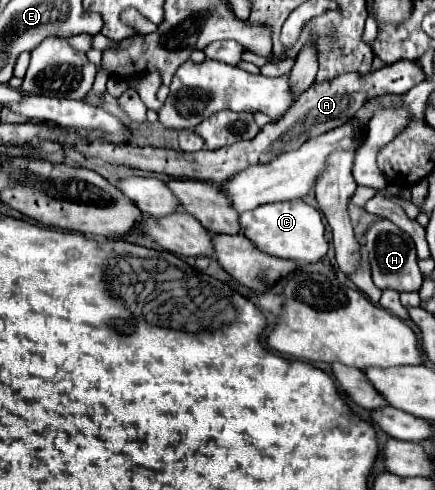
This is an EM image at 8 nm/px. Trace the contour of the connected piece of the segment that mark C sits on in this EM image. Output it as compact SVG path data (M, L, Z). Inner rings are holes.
M302 200L274 202L274 204L264 204L260 208L254 208L250 212L242 212L240 224L242 224L242 234L246 238L250 238L260 250L278 258L288 258L296 262L318 262L328 252L322 214Z

